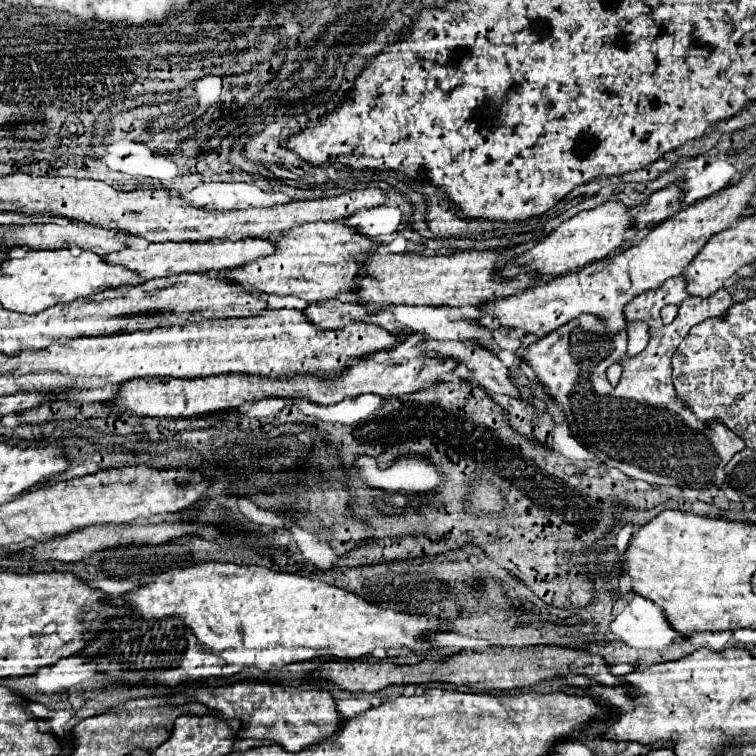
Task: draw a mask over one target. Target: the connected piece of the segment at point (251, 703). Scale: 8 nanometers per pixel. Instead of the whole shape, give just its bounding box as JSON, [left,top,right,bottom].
[193,682,341,752]

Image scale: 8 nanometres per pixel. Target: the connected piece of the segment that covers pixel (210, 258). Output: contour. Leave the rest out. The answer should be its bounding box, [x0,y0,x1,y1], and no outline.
[103,240,275,282]

